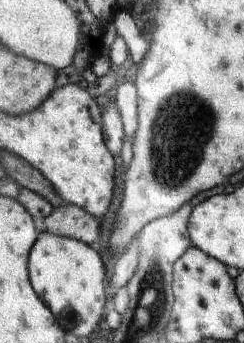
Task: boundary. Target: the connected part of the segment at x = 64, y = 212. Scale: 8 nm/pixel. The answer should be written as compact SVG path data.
M73 204L54 207L48 218L42 219L44 232L73 238L91 246L101 235L100 222L83 208Z

